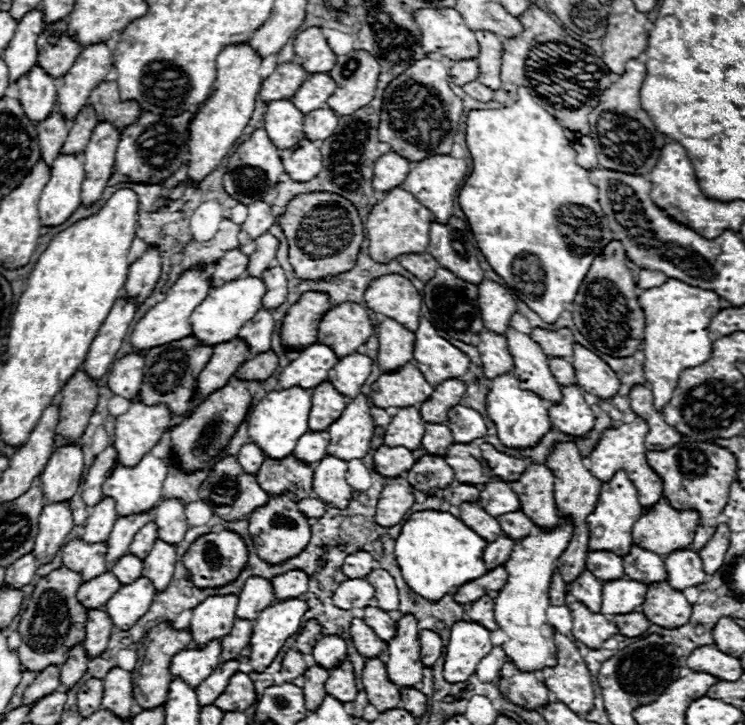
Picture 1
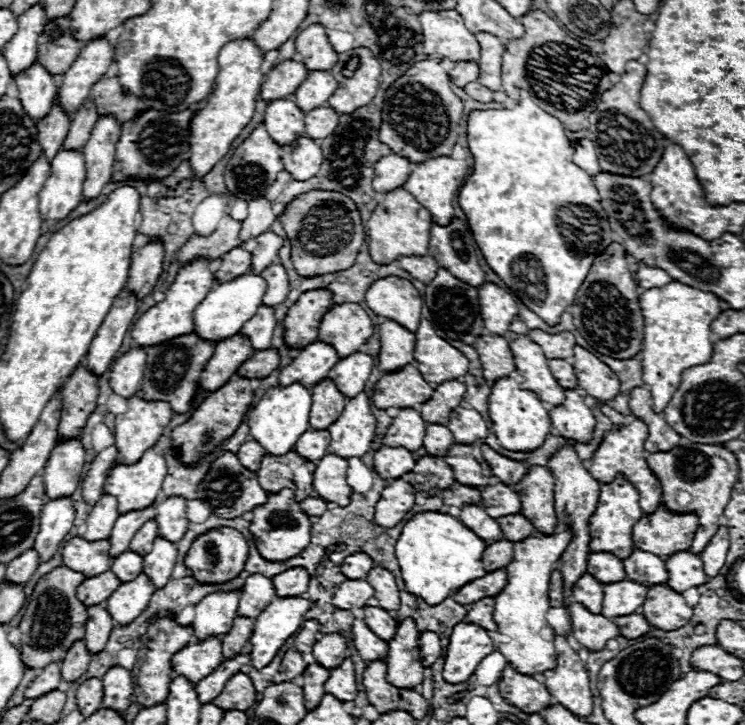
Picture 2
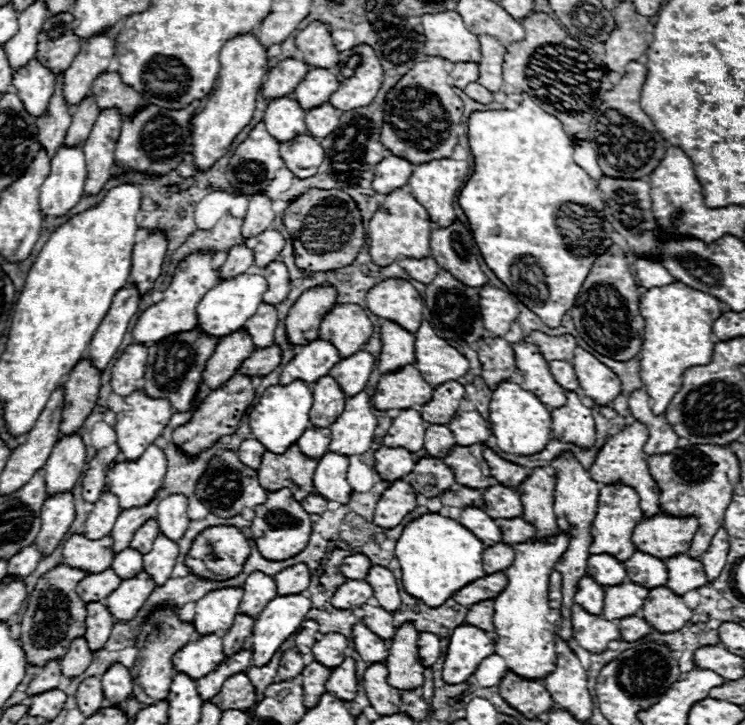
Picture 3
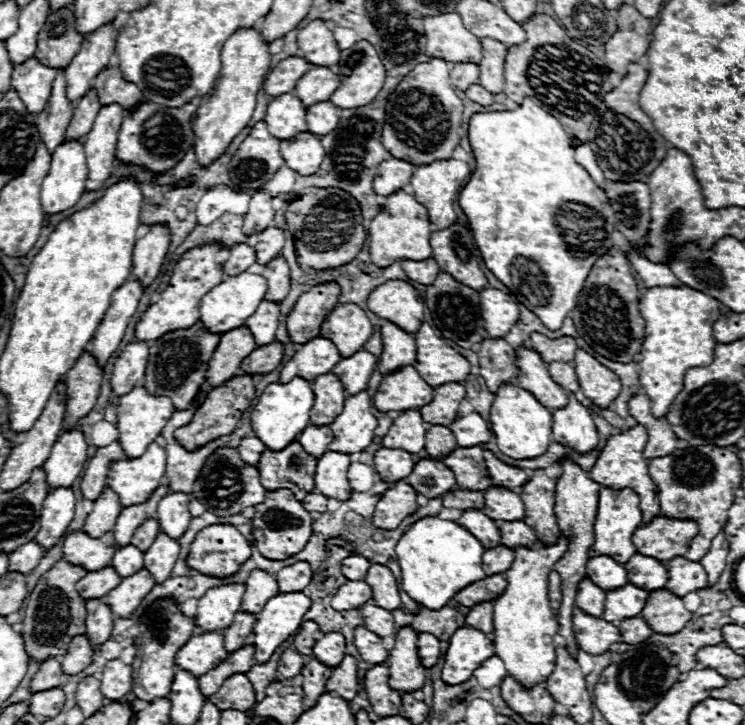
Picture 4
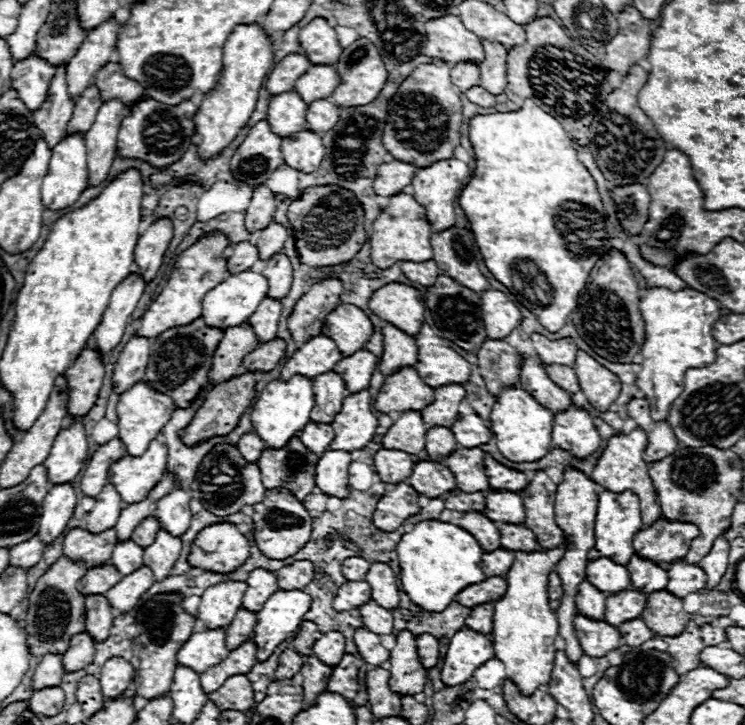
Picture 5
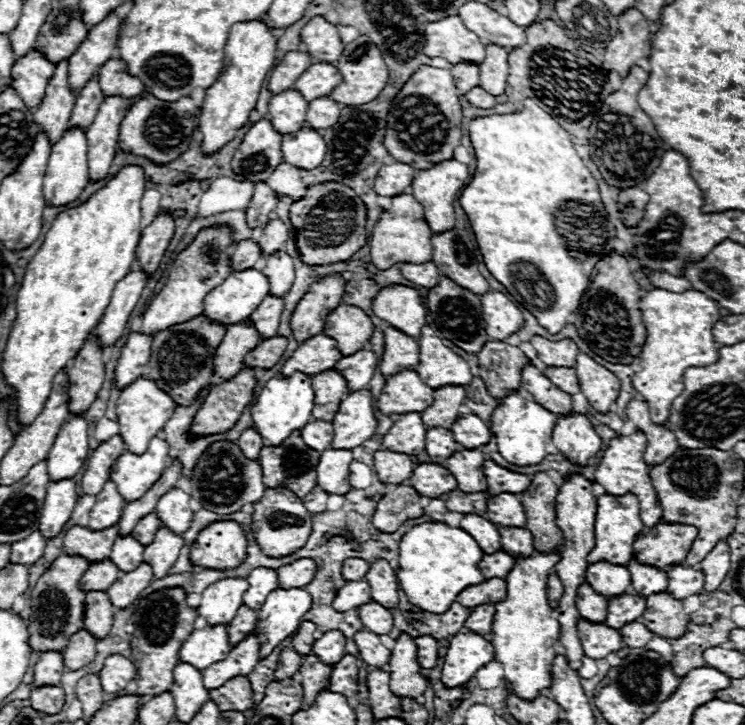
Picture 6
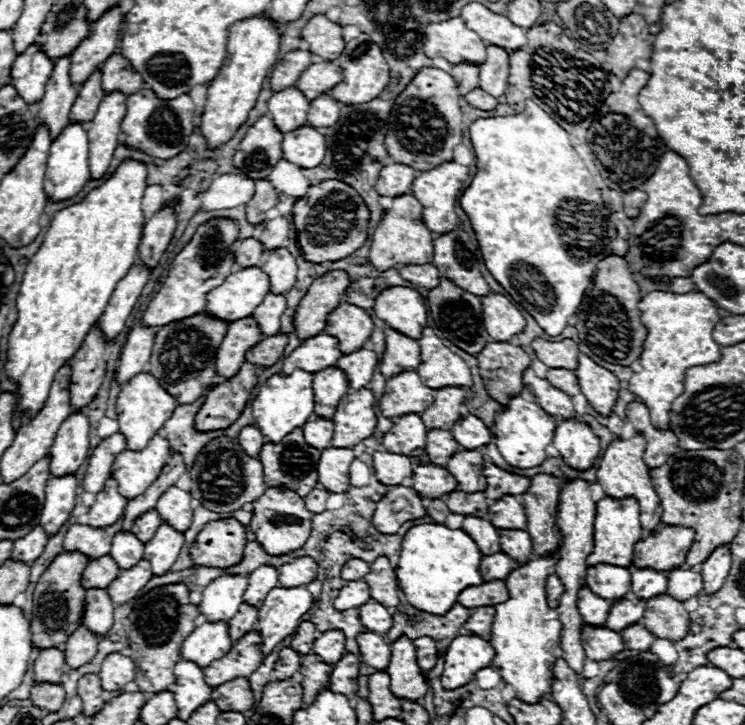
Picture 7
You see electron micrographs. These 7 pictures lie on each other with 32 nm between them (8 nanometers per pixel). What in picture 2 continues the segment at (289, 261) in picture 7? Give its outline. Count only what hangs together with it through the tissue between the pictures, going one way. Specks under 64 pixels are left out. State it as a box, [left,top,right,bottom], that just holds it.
[260,264,288,308]

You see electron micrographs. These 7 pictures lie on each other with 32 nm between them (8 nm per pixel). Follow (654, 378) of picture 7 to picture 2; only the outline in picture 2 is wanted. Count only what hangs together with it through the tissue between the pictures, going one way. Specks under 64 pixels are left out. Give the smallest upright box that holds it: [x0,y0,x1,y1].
[640,280,720,412]

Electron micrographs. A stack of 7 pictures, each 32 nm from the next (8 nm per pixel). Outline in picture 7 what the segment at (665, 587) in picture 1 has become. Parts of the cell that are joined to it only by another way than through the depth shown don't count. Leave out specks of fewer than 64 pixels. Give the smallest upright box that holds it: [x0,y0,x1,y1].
[640,594,690,640]

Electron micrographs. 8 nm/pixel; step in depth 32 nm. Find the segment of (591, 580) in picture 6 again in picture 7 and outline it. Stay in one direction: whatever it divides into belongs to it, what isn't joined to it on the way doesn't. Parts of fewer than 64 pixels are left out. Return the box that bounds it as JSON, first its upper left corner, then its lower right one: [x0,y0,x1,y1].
[586,564,630,600]

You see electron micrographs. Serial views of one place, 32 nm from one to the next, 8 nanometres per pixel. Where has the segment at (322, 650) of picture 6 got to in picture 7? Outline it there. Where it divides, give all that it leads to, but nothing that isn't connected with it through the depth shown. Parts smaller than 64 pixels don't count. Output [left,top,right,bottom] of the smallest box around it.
[312,630,344,664]

